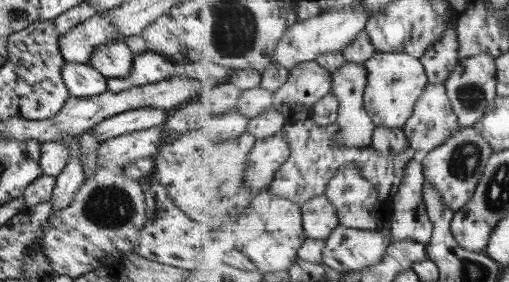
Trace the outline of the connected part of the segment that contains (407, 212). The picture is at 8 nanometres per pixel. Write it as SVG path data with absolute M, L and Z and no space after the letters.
M417 158L409 161L404 180L390 202L391 219L389 235L393 243L415 240L429 244L435 225L427 212L423 195L425 168Z

